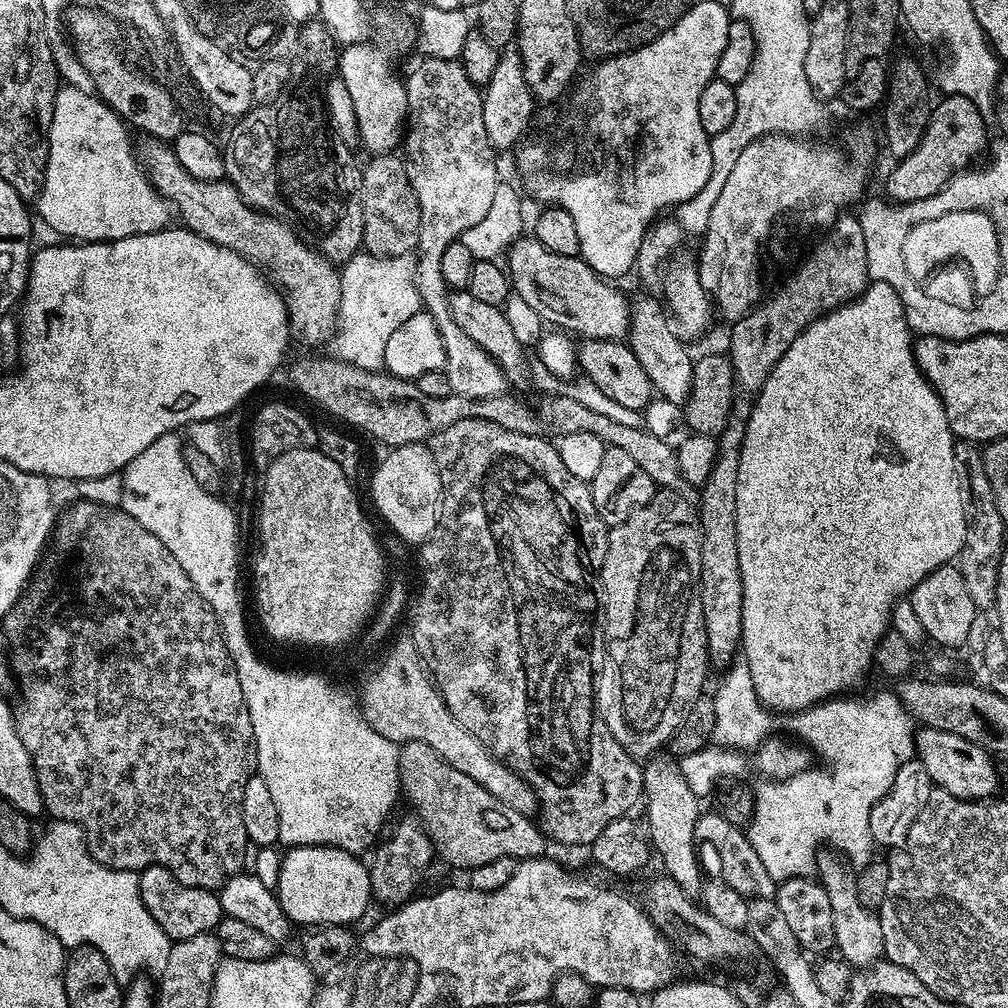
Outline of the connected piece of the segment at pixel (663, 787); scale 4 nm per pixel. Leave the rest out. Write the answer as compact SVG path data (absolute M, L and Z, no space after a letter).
M657 755L643 765L644 791L643 799L648 800L648 820L646 831L655 855L660 856L664 863L663 871L687 896L699 897L702 873L700 871L700 857L698 855L698 841L696 838L696 823L702 814L701 797L690 790L686 778L682 774L679 763L675 759Z

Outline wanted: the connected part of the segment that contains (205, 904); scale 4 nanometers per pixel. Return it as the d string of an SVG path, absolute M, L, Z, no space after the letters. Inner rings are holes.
M160 864L141 868L138 875L142 902L146 910L150 910L150 918L154 918L154 922L162 926L169 940L175 942L203 932L211 932L220 923L222 919L220 898L215 891L186 886L178 882L178 878L169 868L164 868Z

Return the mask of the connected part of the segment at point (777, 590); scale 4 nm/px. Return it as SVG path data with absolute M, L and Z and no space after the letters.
M877 280L869 283L868 289L857 300L850 301L849 304L843 304L842 307L834 309L833 312L827 312L814 321L806 331L798 334L794 342L790 342L790 350L782 354L778 366L770 374L770 378L762 386L760 395L755 397L752 417L748 419L746 434L744 435L744 444L738 446L738 510L736 511L736 525L738 526L738 562L742 570L742 656L748 665L754 690L758 694L761 704L773 713L791 714L794 712L805 712L807 708L813 708L815 704L822 704L826 700L839 697L841 694L848 694L851 688L856 688L868 676L868 671L874 668L876 659L876 643L884 637L884 633L889 631L892 618L892 608L896 605L897 599L905 594L911 593L913 588L922 582L934 570L938 570L944 564L952 564L959 557L964 539L966 538L966 526L970 519L970 493L968 490L968 478L964 475L960 463L956 461L956 444L948 419L944 404L938 398L938 394L932 388L932 384L922 374L922 370L916 364L916 350L914 347L914 336L908 327L908 319L904 313L902 302L894 290L886 282Z

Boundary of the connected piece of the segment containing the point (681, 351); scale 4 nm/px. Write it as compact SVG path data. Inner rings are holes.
M640 296L637 300L631 301L630 311L632 318L628 326L626 343L634 350L634 358L638 358L642 370L646 370L646 378L650 378L653 393L661 400L683 405L692 389L694 356L688 353L687 346L683 344L685 341L674 331L669 313L661 301L659 304L652 296Z

